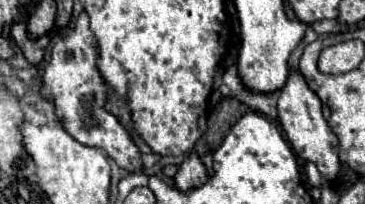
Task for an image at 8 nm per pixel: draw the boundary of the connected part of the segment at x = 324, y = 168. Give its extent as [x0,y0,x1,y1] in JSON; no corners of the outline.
[277,68,339,180]

